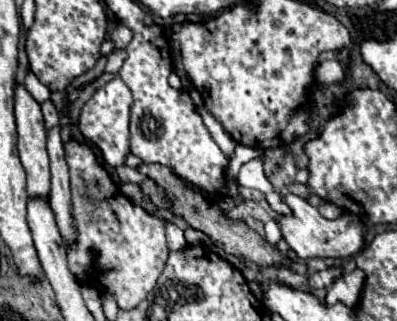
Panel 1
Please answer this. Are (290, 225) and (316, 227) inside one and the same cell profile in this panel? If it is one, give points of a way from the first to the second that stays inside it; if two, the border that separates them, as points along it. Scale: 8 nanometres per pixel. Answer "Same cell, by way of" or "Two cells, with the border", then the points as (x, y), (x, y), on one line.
Same cell, by way of (303, 228)

